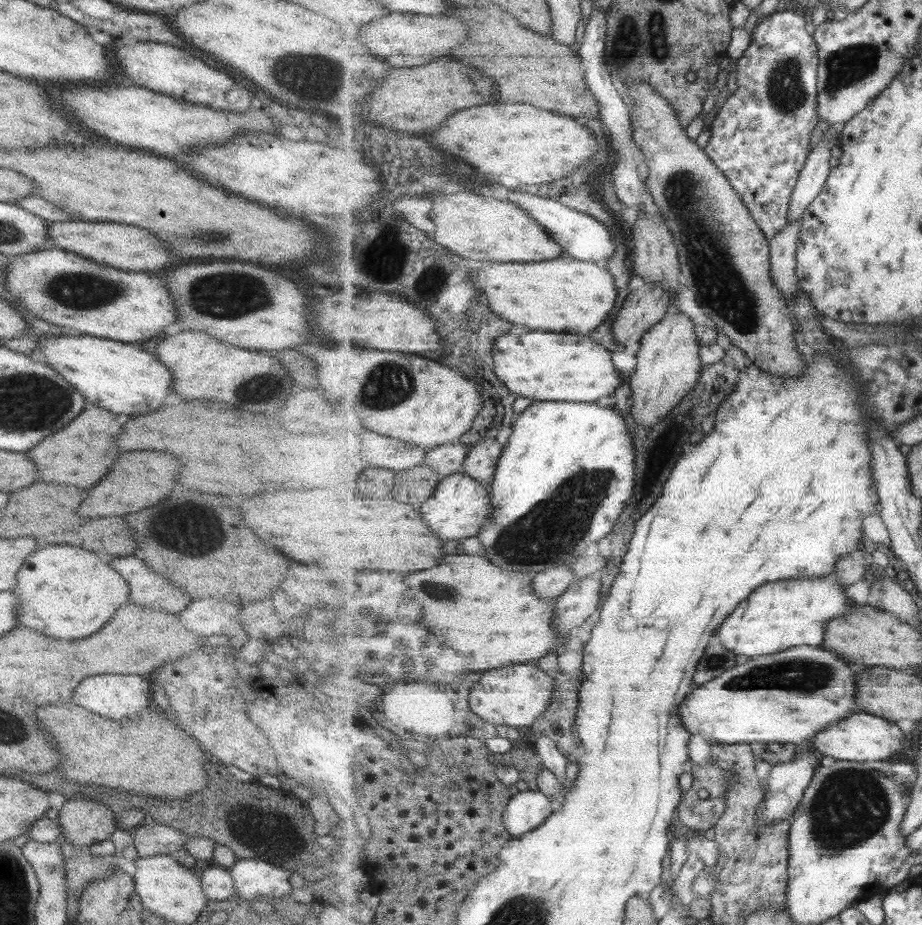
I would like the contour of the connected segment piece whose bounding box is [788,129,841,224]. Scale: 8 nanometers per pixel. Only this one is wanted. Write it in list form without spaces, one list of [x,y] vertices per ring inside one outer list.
[[[840,129],[836,131],[832,142],[826,143],[823,139],[813,147],[791,197],[788,224],[800,220],[811,203],[821,194],[832,171],[829,164],[831,146],[839,145],[840,132]]]

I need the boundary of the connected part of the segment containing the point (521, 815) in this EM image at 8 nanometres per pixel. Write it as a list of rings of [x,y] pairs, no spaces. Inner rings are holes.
[[[540,790],[519,792],[509,801],[503,823],[512,838],[517,838],[545,824],[555,810],[555,804]]]

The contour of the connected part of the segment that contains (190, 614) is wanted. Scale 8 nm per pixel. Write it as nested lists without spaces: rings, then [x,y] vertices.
[[[207,596],[205,598],[189,601],[189,604],[186,604],[184,609],[178,612],[178,621],[185,626],[187,630],[201,637],[211,636],[212,634],[229,634],[236,645],[245,644],[249,636],[242,629],[238,621],[238,612],[240,608],[240,605],[231,604],[226,600],[217,600],[216,597]]]

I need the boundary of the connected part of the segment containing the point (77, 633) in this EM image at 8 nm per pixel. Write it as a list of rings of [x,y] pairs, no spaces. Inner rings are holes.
[[[45,546],[29,554],[15,572],[15,586],[11,591],[18,606],[14,608],[16,624],[61,641],[78,640],[97,632],[115,610],[128,602],[126,580],[109,568],[107,561],[97,560],[91,552],[73,546]]]

